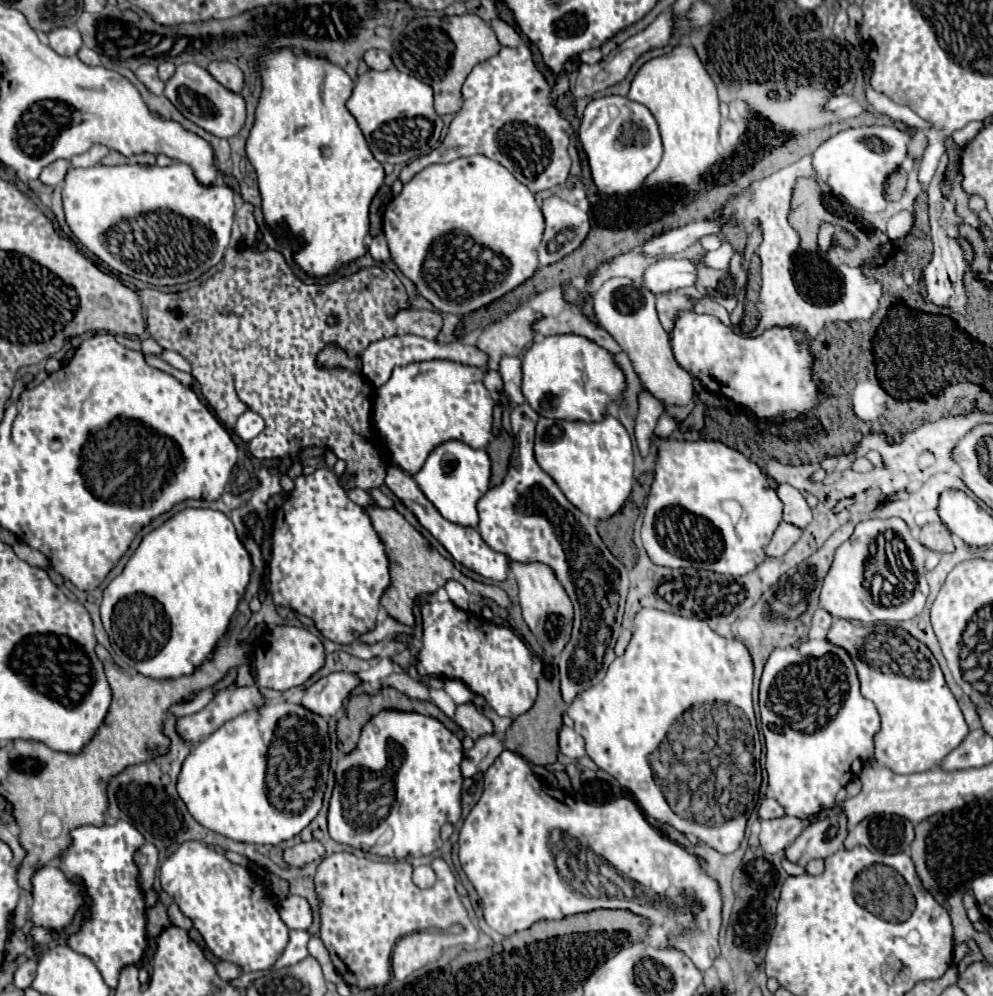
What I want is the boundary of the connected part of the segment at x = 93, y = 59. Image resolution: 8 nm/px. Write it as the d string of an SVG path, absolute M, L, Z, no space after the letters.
M82 46L76 56L78 56L84 64L88 64L88 66L98 66L98 64L100 64L100 56L98 56L94 50L90 50L88 46Z

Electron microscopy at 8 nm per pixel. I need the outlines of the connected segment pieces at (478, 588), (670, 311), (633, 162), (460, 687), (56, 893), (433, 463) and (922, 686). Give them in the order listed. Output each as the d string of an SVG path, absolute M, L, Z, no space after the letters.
M368 506L364 508L366 514L372 520L374 530L378 532L378 538L382 540L386 554L388 554L388 562L390 562L390 586L384 590L382 598L380 598L380 606L384 606L384 610L396 618L398 622L406 624L406 626L414 626L414 616L412 616L412 606L414 606L414 598L418 594L430 594L436 592L440 586L446 584L446 580L458 580L466 586L466 590L470 590L470 594L480 594L484 598L492 598L498 606L510 608L510 598L508 594L494 586L494 584L482 584L476 582L468 576L464 576L460 570L456 570L456 566L446 560L436 548L432 548L428 544L428 540L416 530L412 528L406 518L402 514L398 514L394 508L380 508L380 506Z
M666 292L666 294L658 294L656 296L656 308L658 308L658 318L664 326L664 330L672 330L672 322L674 322L674 316L680 312L680 310L690 310L694 306L694 300L690 296L682 296L682 294L672 294L672 292Z
M610 94L594 98L584 110L578 136L596 188L610 196L638 190L662 160L662 140L656 118L644 104L626 96Z
M446 680L444 690L456 704L468 704L474 698L474 694L468 690L468 686L464 686L464 682L460 682L460 680Z
M46 864L32 876L32 924L62 930L74 918L74 912L84 904L82 892L74 882L68 882L60 868Z
M450 440L434 448L422 466L422 470L414 476L416 484L424 492L424 496L436 506L436 510L450 522L460 526L478 526L476 502L484 496L490 482L490 458L486 450L474 450L462 442Z
M844 618L834 620L834 624L826 634L826 640L834 646L844 648L850 654L858 672L862 696L872 700L880 712L880 730L874 734L874 760L878 764L888 766L898 774L924 772L938 766L944 754L948 754L948 750L954 750L966 738L968 726L964 722L960 706L952 696L952 692L948 690L942 670L926 644L918 642L902 628L876 624L874 630L868 632L864 624L852 624L850 620Z

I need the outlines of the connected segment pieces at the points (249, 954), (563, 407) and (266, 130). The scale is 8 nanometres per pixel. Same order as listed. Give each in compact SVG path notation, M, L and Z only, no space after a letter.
M184 842L184 844L162 864L162 868L160 868L160 882L162 882L162 890L168 892L168 894L174 898L174 902L178 904L178 908L182 910L182 914L192 920L194 928L202 934L202 938L204 938L208 950L210 950L218 960L232 962L232 964L236 964L242 972L252 972L252 970L266 970L266 968L270 968L270 966L280 958L280 954L284 952L284 948L286 948L286 944L288 944L288 932L290 932L290 930L288 930L288 926L282 922L282 918L280 918L280 914L278 914L278 908L276 908L276 902L272 900L272 896L268 896L268 892L266 892L266 898L264 898L264 892L258 892L258 888L256 888L258 882L254 880L252 872L250 872L246 866L232 864L224 854L218 854L216 850L208 848L208 846L202 844L202 842Z
M556 334L534 342L522 360L522 392L528 404L544 418L598 422L606 416L606 408L626 390L626 376L614 356L578 334Z
M280 50L280 54L260 54L260 68L262 68L262 80L264 80L264 90L262 90L262 96L260 96L260 102L258 102L258 108L256 108L256 120L254 120L254 126L250 130L250 136L248 136L248 142L246 142L246 154L258 174L258 186L260 186L260 194L262 194L262 214L264 214L264 220L268 226L276 228L280 222L288 224L290 232L300 236L306 244L302 248L298 248L294 252L294 262L312 278L324 278L328 274L334 274L340 266L348 264L348 262L354 262L356 258L364 256L366 252L366 246L364 246L364 238L368 234L368 206L374 198L374 194L378 192L378 188L382 186L384 182L384 168L382 164L372 156L366 140L364 140L364 134L360 132L358 128L358 122L356 118L348 112L346 108L346 102L348 98L352 96L352 86L354 82L348 78L348 74L344 74L344 70L340 70L338 66L332 66L328 62L324 62L322 58L296 58L292 54L292 50Z

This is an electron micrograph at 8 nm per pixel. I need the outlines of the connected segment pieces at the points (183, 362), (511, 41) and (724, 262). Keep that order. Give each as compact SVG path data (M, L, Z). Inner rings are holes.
M163 350L161 357L173 367L185 372L191 372L190 363L180 354L170 350Z
M496 18L496 20L490 22L490 26L492 26L492 30L496 28L496 36L498 36L498 42L502 46L518 46L522 42L522 38L518 36L518 32L512 26L508 26L504 20Z
M722 242L720 248L716 250L704 250L704 256L702 256L702 264L708 266L708 268L718 268L718 270L728 270L730 266L730 260L734 256L734 248L730 242Z

